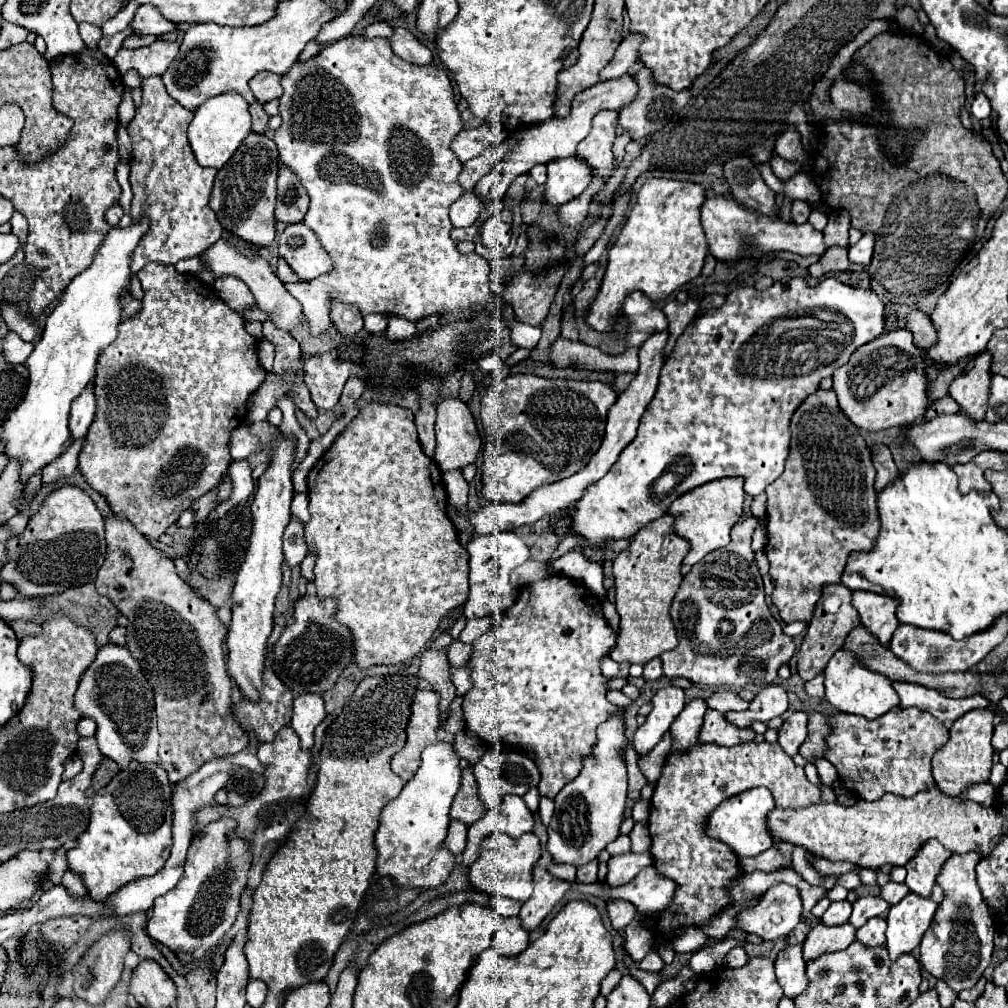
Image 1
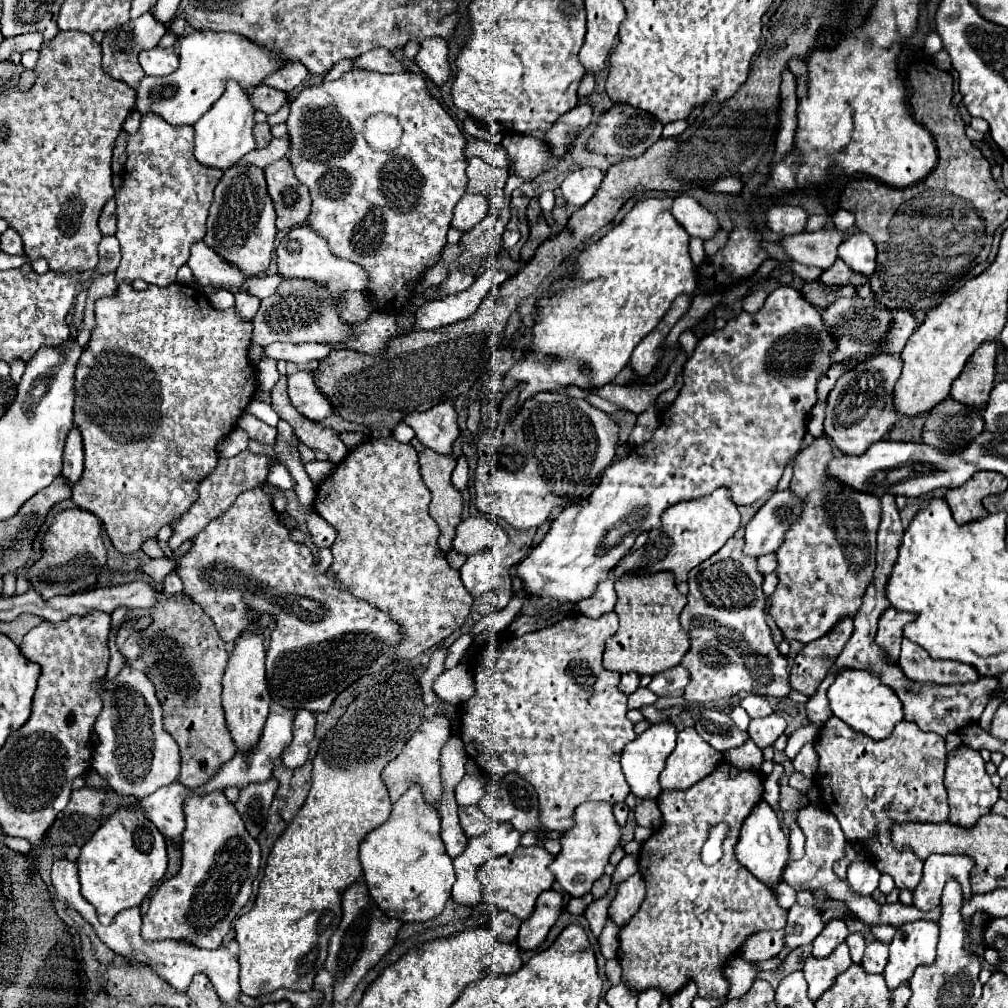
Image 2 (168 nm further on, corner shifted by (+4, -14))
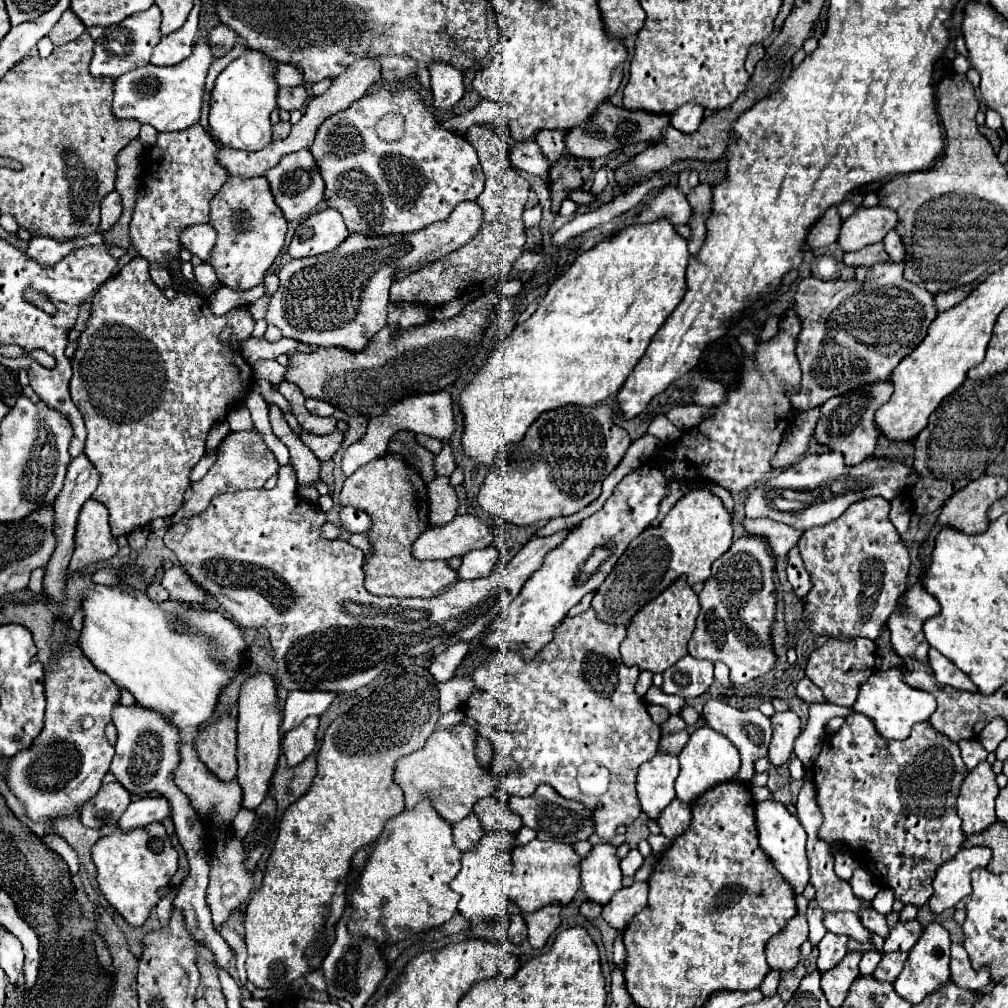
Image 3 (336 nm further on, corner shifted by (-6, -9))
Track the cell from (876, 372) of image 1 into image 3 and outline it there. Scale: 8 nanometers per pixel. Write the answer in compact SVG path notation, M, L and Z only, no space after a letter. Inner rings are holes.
M882 381L880 385L866 385L864 389L856 389L856 393L846 393L844 397L832 397L820 407L820 419L814 429L814 439L818 445L828 447L830 451L840 451L844 455L846 465L858 465L868 455L874 453L878 431L874 427L874 413L890 399L892 383Z

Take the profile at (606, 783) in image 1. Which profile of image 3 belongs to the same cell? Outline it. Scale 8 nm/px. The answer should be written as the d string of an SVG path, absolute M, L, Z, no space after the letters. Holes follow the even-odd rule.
M594 845L594 849L580 863L582 889L590 901L608 905L612 895L622 889L622 871L616 857L616 847Z

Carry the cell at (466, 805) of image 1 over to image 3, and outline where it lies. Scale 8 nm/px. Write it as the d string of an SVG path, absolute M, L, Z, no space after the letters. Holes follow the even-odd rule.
M484 797L474 805L474 813L480 819L486 833L502 833L502 835L514 835L522 827L522 819L518 813L514 813L506 801L498 797Z

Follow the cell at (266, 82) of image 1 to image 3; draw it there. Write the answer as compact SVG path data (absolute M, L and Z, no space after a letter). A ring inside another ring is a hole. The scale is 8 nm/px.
M304 85L282 87L278 91L278 109L286 109L286 111L304 109L306 107L306 99L308 99L308 91L304 89Z

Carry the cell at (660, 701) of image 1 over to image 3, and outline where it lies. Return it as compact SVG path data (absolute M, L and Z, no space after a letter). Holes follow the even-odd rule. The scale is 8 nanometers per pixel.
M656 755L656 759L644 763L636 777L636 795L642 813L650 821L658 821L662 809L674 801L674 781L678 777L678 757L674 755Z

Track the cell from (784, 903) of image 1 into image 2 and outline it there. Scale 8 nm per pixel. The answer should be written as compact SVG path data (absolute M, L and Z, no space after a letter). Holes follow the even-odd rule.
M794 904L788 910L788 922L784 928L784 946L798 948L802 944L810 944L822 932L822 918L820 910L812 906Z

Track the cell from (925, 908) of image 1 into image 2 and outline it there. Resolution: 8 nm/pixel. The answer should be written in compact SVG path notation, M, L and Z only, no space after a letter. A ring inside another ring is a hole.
M916 920L898 926L888 946L890 952L884 970L888 988L898 988L900 982L910 980L916 966L934 962L936 944L938 944L938 924L932 920Z

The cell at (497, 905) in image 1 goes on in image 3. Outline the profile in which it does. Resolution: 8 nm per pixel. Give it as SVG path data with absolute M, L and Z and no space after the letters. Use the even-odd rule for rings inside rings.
M512 915L510 927L508 927L508 939L514 945L522 945L526 941L526 923L524 923L522 915Z

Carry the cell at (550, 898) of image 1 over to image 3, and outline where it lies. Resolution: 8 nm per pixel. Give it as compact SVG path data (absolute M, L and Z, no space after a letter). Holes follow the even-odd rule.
M548 905L524 915L524 921L528 925L528 943L532 949L542 949L548 937L556 931L560 925L560 909L560 905Z

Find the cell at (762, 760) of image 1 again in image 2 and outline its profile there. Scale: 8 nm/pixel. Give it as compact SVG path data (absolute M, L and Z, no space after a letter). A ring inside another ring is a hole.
M720 762L706 778L698 780L694 786L690 786L688 790L662 790L662 794L656 798L656 804L662 812L662 824L660 828L642 844L640 848L640 860L638 860L638 870L646 882L646 898L640 906L640 910L630 918L630 922L626 926L622 926L620 930L620 948L618 948L618 960L620 960L620 966L622 966L622 978L626 982L630 982L638 992L640 990L646 990L646 988L652 988L652 986L658 986L664 990L666 996L678 992L682 986L686 986L690 980L694 980L698 984L698 996L710 996L710 998L724 998L728 994L728 982L724 980L722 976L722 966L724 962L738 952L740 944L744 942L744 938L752 932L758 932L758 930L782 930L786 926L786 910L778 904L778 900L774 898L774 894L770 892L770 888L766 884L762 884L758 878L754 878L746 868L740 866L740 862L736 860L734 856L734 842L736 842L736 836L738 836L738 830L740 830L740 824L742 820L746 818L746 814L750 814L750 810L762 800L762 794L764 794L764 778L760 774L760 770L754 770L754 768L736 768L736 766L730 766L728 762ZM718 822L726 822L730 826L730 832L728 836L724 838L722 842L722 850L724 850L724 856L718 864L714 866L704 866L700 862L700 850L702 850L702 844L708 840L708 834L710 834L710 828L714 828Z

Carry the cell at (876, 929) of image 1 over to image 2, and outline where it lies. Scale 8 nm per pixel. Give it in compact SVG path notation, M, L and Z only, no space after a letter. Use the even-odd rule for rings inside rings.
M872 940L872 942L866 946L864 958L862 958L864 970L870 972L870 974L882 974L884 966L886 966L886 954L888 954L888 946L886 946L884 942Z

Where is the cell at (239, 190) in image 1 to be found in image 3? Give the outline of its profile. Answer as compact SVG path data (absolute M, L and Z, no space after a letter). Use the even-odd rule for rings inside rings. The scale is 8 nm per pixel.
M228 177L212 199L210 223L218 233L210 255L210 265L218 281L234 291L246 291L264 283L266 269L274 263L286 237L286 219L276 201L272 201L272 193L268 193L268 181L264 181L264 177Z

